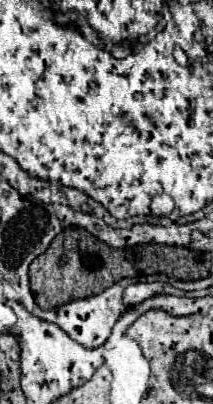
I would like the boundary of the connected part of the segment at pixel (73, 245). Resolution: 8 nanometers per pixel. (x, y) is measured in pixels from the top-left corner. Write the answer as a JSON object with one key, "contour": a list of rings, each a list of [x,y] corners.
{"contour":[[[66,228],[52,240],[50,248],[30,264],[28,276],[38,306],[50,310],[76,298],[90,298],[94,294],[100,294],[122,278],[138,276],[138,272],[132,264],[130,250],[110,248],[108,244],[100,242],[86,230]]]}

